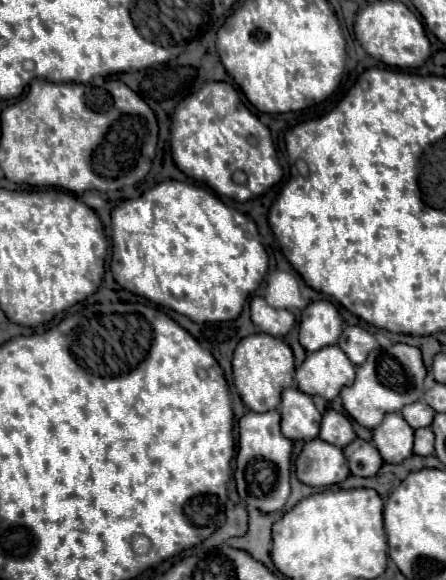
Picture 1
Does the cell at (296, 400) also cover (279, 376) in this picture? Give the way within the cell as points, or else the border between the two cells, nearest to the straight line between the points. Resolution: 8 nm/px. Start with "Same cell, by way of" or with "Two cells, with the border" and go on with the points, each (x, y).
Two cells, with the border (278, 409), (279, 404), (281, 403), (281, 396), (283, 390), (287, 389), (288, 387), (296, 385)

